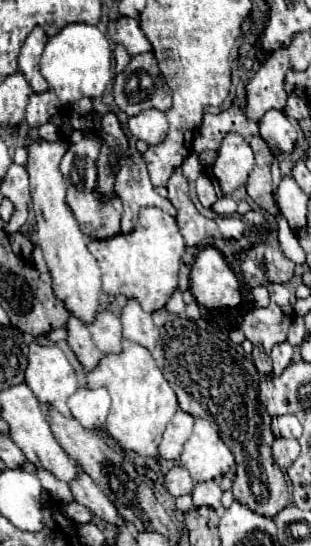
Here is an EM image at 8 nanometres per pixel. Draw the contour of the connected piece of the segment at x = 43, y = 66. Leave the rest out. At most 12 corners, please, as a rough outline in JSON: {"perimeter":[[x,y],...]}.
{"perimeter":[[68,24],[40,72],[62,104],[102,96],[114,78],[109,39]]}

